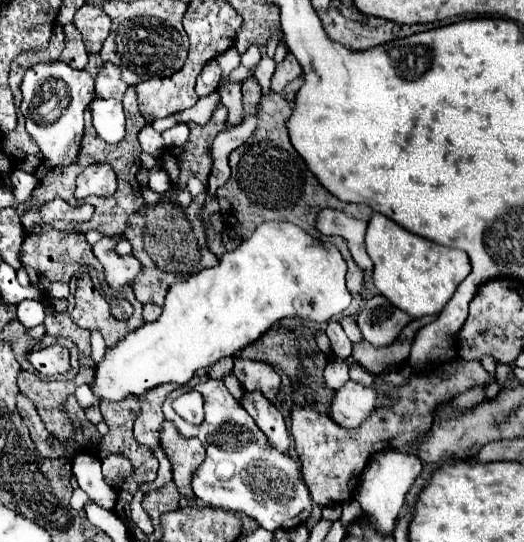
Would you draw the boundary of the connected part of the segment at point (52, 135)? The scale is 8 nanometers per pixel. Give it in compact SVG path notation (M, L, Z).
M62 61L32 65L20 85L22 91L22 115L26 129L38 143L46 163L50 167L70 165L76 161L80 139L84 133L84 109L94 99L94 77L88 71L72 69Z

